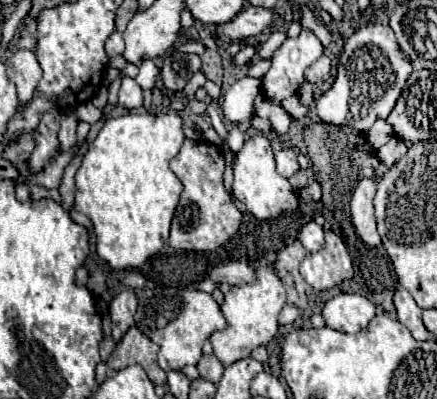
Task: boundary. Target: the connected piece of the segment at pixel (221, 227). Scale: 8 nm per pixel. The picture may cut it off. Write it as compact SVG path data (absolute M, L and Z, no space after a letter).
M186 138L182 150L170 162L170 168L182 182L184 190L180 194L180 204L178 204L174 220L172 220L168 244L176 250L198 250L198 252L208 252L208 250L220 248L242 226L242 214L232 204L228 192L222 186L222 176L224 176L224 168L226 168L222 150L206 140L188 140Z

